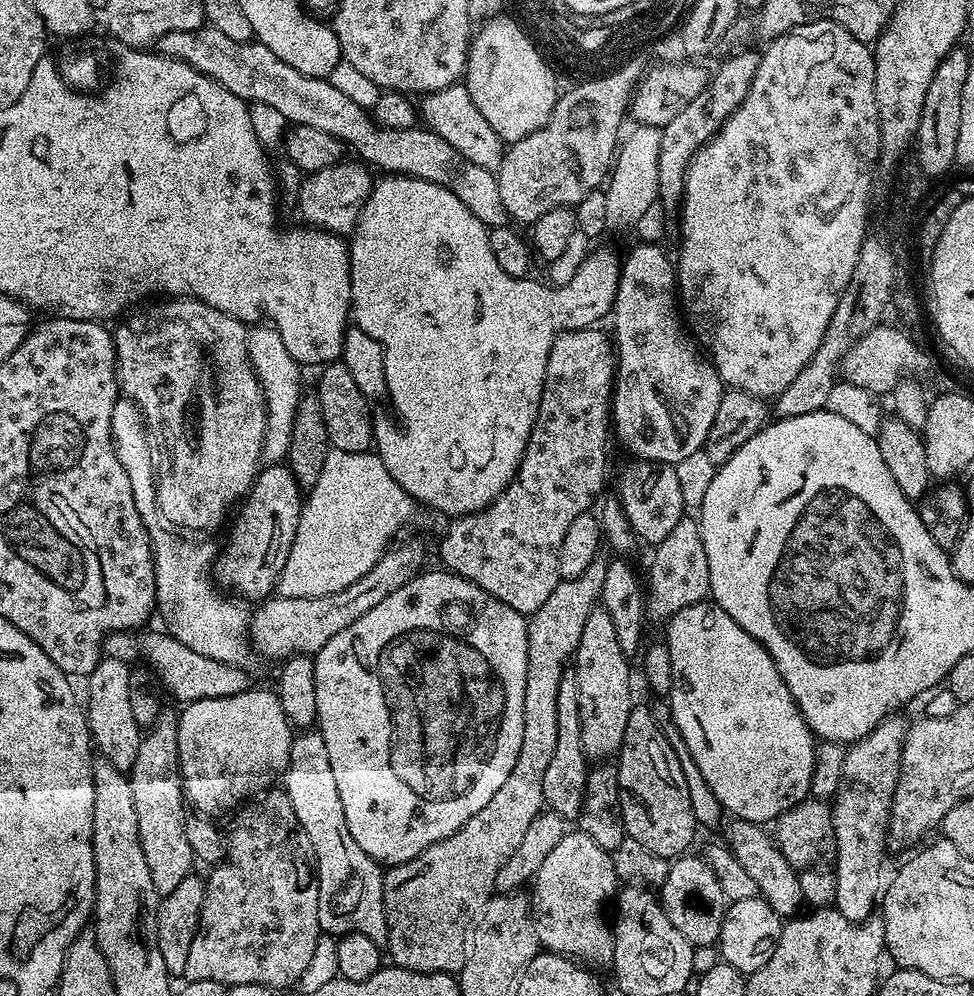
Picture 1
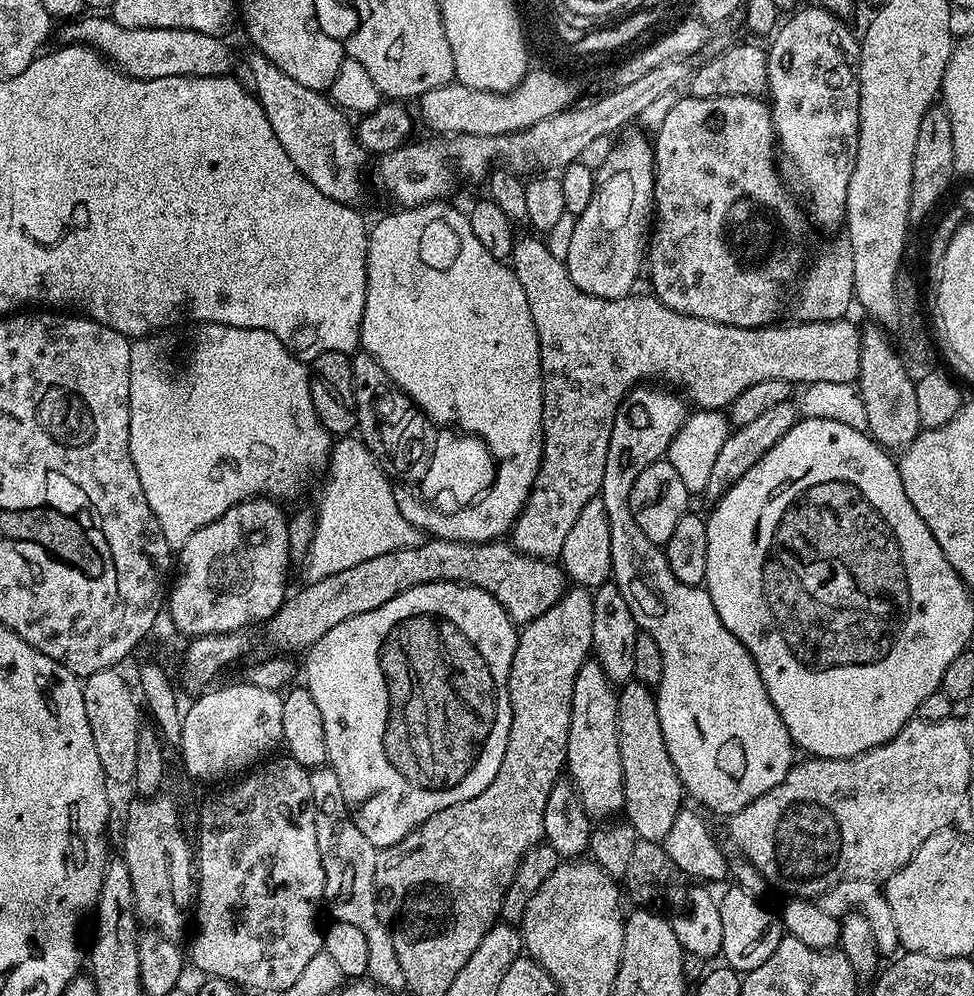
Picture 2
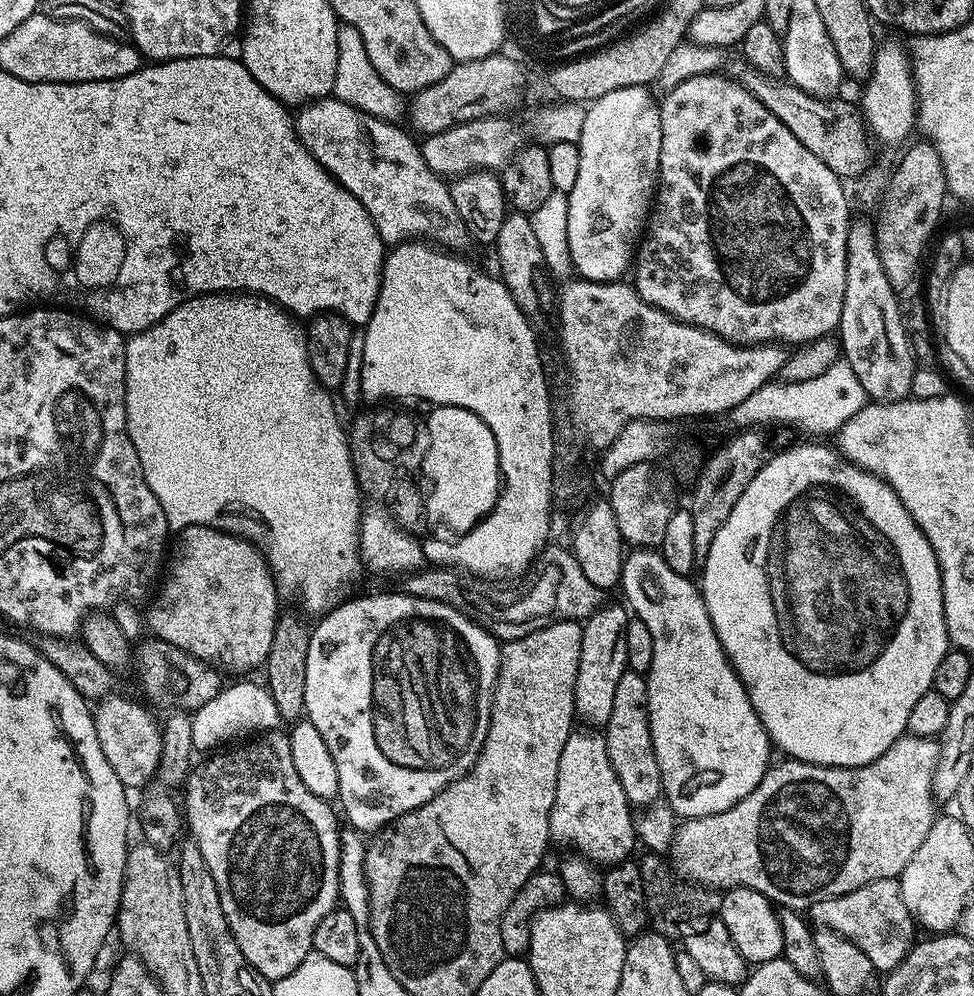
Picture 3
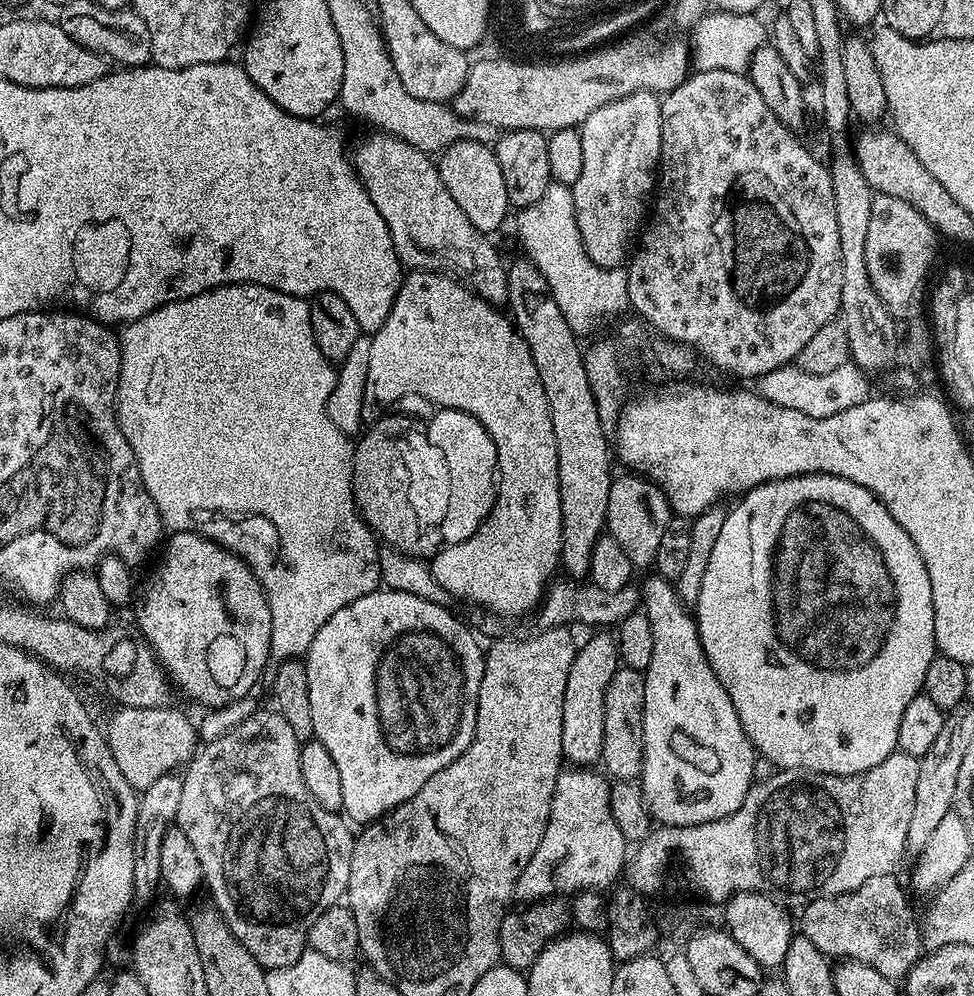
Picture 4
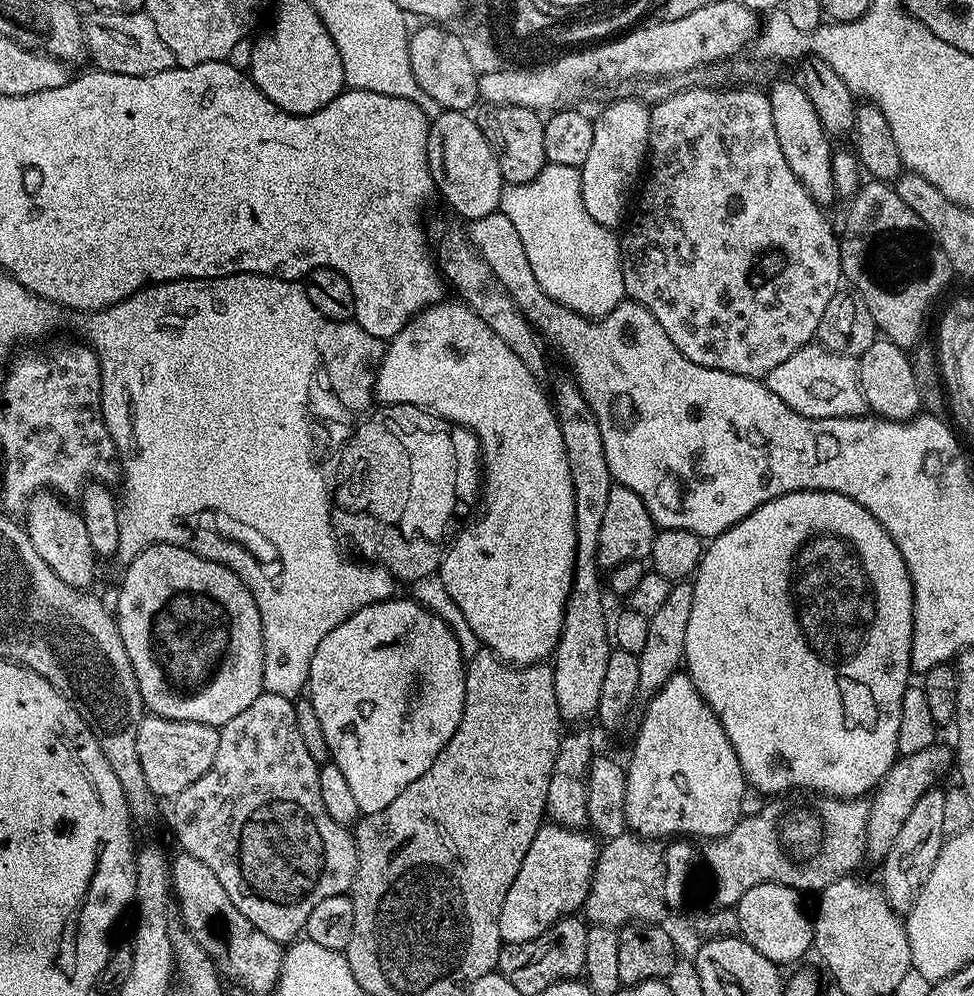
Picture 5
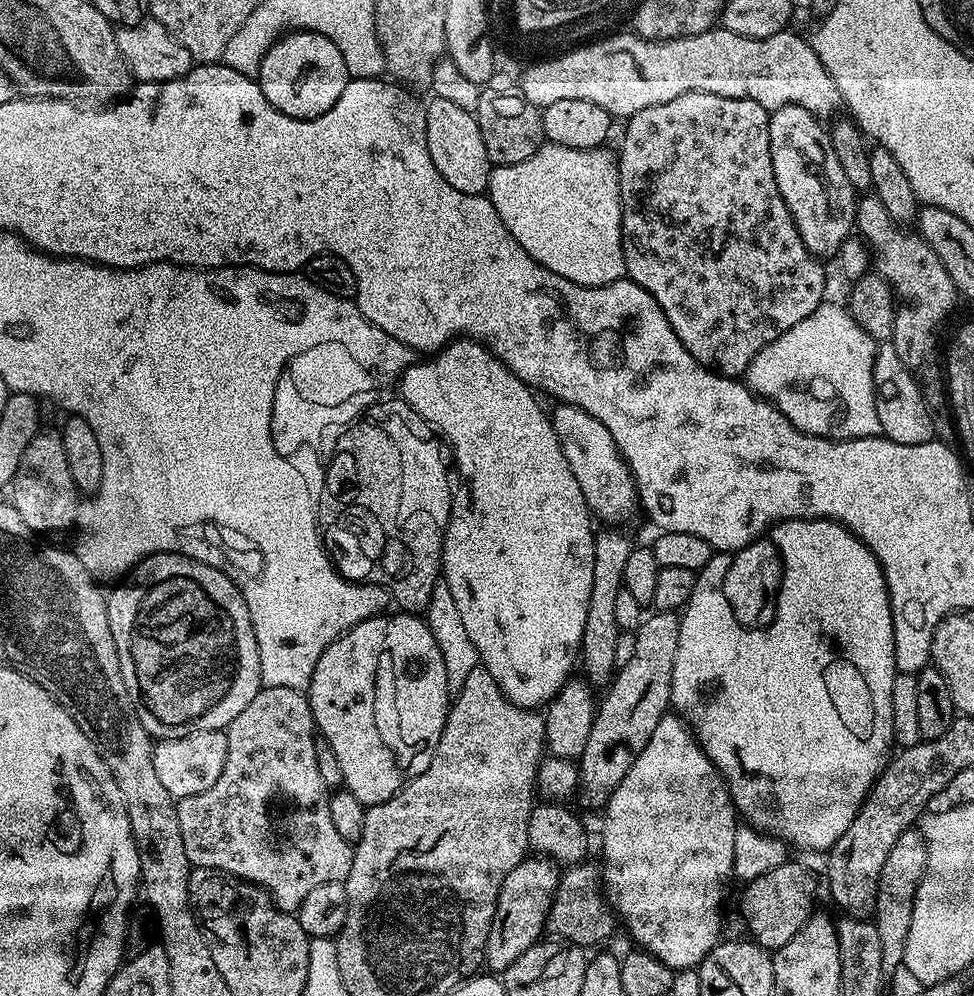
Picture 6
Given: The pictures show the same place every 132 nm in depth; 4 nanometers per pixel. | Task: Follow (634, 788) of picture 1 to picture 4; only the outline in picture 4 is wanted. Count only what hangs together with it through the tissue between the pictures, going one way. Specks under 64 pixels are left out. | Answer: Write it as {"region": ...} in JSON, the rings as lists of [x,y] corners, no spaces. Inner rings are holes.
{"region":[[[617,667],[614,678],[610,678],[610,686],[606,686],[606,738],[602,738],[600,755],[603,771],[613,781],[639,781],[644,753],[645,698],[644,673],[633,668]]]}

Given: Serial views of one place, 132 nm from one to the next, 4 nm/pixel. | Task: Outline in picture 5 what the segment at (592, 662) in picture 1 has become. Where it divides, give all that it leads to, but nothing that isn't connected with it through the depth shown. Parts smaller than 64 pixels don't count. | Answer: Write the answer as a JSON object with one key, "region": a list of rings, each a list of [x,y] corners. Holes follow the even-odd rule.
{"region":[[[551,822],[541,824],[534,842],[530,842],[530,850],[526,850],[526,858],[522,858],[522,866],[518,866],[518,874],[514,874],[514,882],[510,882],[510,890],[506,890],[502,914],[498,914],[498,934],[505,945],[530,942],[542,936],[554,922],[577,911],[582,893],[592,891],[592,871],[596,869],[598,855],[595,842],[579,828],[564,828]]]}

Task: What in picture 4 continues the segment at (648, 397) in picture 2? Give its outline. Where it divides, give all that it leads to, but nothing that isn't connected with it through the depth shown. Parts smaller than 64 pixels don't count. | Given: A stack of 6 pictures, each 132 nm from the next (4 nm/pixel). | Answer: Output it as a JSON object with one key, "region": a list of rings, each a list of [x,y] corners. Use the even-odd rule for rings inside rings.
{"region":[[[652,574],[645,584],[642,584],[642,608],[647,612],[652,629],[654,630],[654,655],[650,657],[650,666],[645,668],[644,685],[646,686],[646,698],[644,699],[644,753],[642,754],[642,770],[640,771],[639,785],[644,795],[644,801],[648,807],[648,813],[657,825],[673,824],[674,826],[690,826],[702,822],[714,822],[718,818],[726,818],[734,814],[742,806],[746,794],[752,788],[754,777],[752,771],[756,768],[758,753],[753,748],[746,730],[742,730],[742,722],[738,718],[738,710],[734,710],[734,702],[730,702],[730,694],[718,682],[706,654],[702,650],[700,635],[696,629],[696,617],[678,598],[673,581],[663,580],[661,576]]]}

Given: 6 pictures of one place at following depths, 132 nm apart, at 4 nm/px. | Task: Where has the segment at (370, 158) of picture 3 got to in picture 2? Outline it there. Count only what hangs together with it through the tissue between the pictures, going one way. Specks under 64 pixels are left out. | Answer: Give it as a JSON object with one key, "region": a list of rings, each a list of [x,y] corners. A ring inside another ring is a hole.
{"region":[[[252,50],[249,53],[248,68],[252,71],[251,87],[254,89],[254,95],[259,100],[266,118],[270,118],[270,126],[274,126],[274,135],[278,142],[282,142],[282,150],[290,154],[290,162],[294,162],[300,173],[310,182],[314,182],[314,186],[318,186],[322,194],[335,200],[356,202],[360,196],[360,171],[364,168],[366,152],[356,138],[353,121],[348,121],[351,119],[344,109],[336,107],[327,95],[294,82],[290,74],[282,74],[282,70],[278,70],[278,66],[270,63],[261,52]]]}

